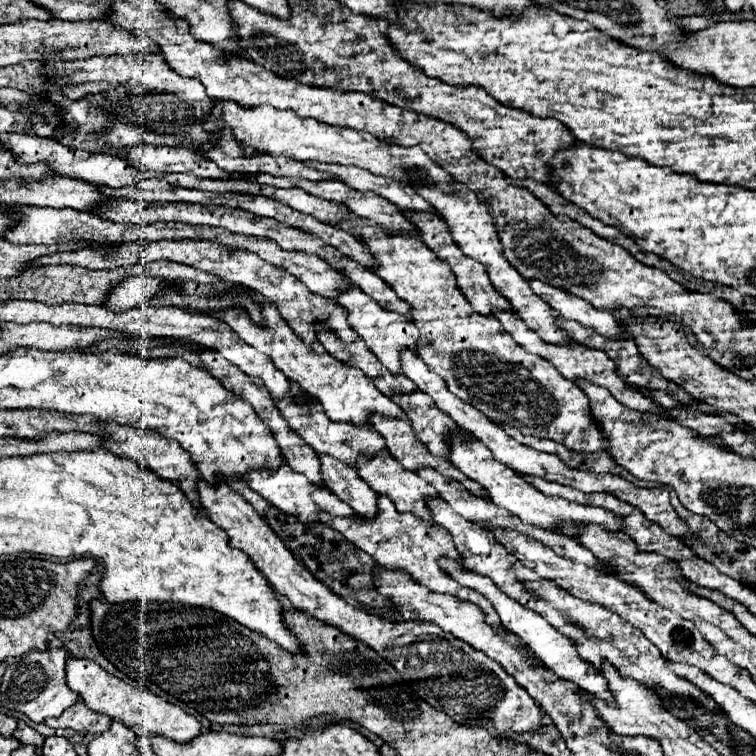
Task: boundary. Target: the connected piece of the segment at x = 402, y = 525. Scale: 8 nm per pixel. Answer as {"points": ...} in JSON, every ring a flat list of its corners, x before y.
{"points":[[379,494,379,516,375,520,363,520,363,516,359,516,359,520,347,520,347,518,339,518,339,516,323,516,323,524,341,532,353,546,367,552,379,566,385,566,389,570,405,570,413,576,413,580,417,580,419,584,427,586,433,592,453,594,461,600,469,600,469,602,481,606,485,616,487,616,487,622,495,630,501,628,499,614,493,610,493,606,487,598,473,592,471,588,457,584,449,574,445,574,439,568,437,560,441,556,449,556,449,558,461,562,461,556,459,556,459,552,451,540,451,534,447,530,443,530,439,524,427,524,425,520,419,520,417,516,407,514,407,512,399,514,395,510,395,506,391,504,391,498,383,496,383,494]]}

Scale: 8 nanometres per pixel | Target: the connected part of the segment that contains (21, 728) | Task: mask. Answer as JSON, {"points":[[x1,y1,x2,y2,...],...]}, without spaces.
{"points":[[23,720,17,722,17,728,15,728,13,736,15,736,21,744,33,744,37,750,41,750,41,746,43,746,43,736,41,736,39,732,35,732,33,728,29,728]]}

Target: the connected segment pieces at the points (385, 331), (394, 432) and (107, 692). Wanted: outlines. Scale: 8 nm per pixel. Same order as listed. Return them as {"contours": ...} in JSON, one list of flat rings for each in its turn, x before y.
{"contours":[[[349,284,347,292,341,292,337,296,337,304,347,310,347,314,349,314,347,316,349,326,365,340,367,348,379,358,379,362,391,374,399,374,399,354,401,354,401,350,415,352,415,342,419,338,417,326,411,324,411,320,407,316,381,308,371,296,367,296,363,290,355,288,355,284]],[[371,416,371,426,387,440,387,450,407,470,431,464,429,450,415,438,409,422,387,420,387,416]],[[67,658,65,678,67,678,69,688,83,698,87,708,91,708,95,712,101,712,101,714,107,714,107,716,123,722,125,726,129,726,133,730,137,730,137,728,139,728,139,732,149,730,153,734,167,736,167,738,171,738,175,742,187,742,187,740,201,734,201,722,195,716,187,714,185,710,181,710,180,706,165,702,165,700,148,689,135,688,131,684,125,684,123,680,117,680,115,676,105,672,93,660]]]}

